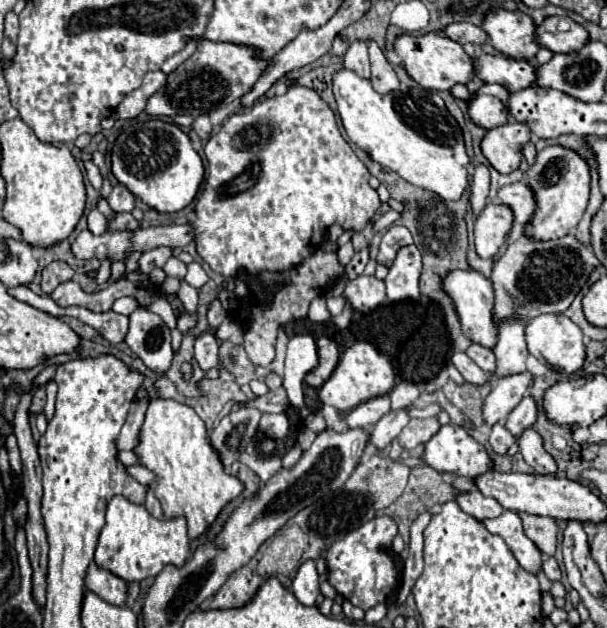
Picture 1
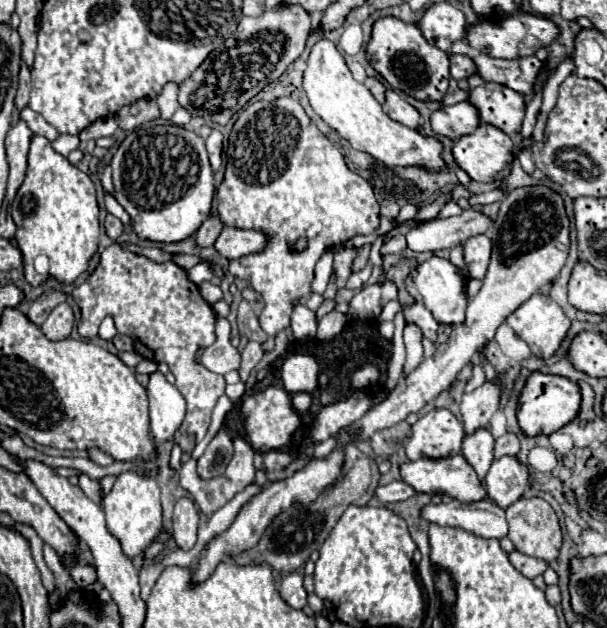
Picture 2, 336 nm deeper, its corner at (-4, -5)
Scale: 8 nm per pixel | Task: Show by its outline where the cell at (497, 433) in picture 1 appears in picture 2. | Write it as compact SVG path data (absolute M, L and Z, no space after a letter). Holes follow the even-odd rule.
M502 456L492 462L484 486L488 498L494 500L496 506L508 508L524 496L524 490L528 488L528 468L514 456Z

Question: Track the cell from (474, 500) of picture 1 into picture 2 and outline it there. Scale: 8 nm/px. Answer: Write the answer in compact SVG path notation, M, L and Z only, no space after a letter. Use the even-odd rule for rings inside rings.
M398 480L398 482L390 482L388 486L378 486L378 488L376 488L376 498L378 498L382 504L408 500L408 498L412 498L414 494L416 494L414 488L408 486L406 482L402 482L402 480Z

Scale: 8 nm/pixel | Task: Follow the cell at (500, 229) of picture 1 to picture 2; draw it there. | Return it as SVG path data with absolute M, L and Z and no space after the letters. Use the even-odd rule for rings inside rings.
M484 234L468 238L464 242L464 260L466 260L466 266L468 266L468 274L472 278L484 276L484 272L488 270L490 252L492 252L492 242Z

